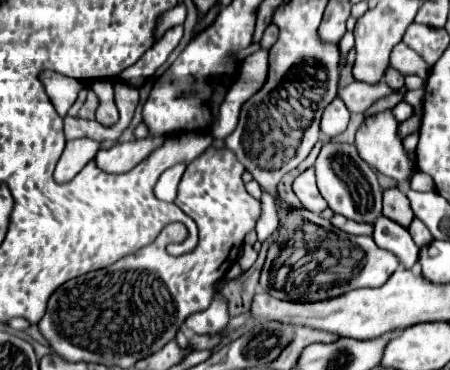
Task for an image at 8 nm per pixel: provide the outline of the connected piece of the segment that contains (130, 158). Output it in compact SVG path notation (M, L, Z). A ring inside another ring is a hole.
M144 138L144 140L114 144L108 150L98 150L96 164L104 172L122 174L126 170L132 170L140 160L144 160L162 142L164 142L164 138Z

